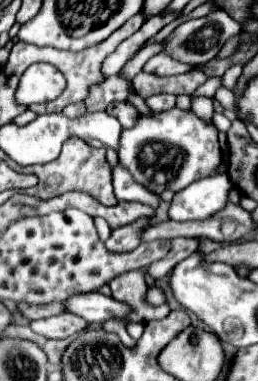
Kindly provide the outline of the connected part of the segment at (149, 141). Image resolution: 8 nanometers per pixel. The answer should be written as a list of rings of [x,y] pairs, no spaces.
[[[171,109],[165,113],[153,113],[153,117],[139,117],[133,129],[123,131],[123,143],[119,147],[119,163],[131,171],[137,183],[145,185],[151,193],[161,195],[167,189],[181,191],[201,177],[215,173],[221,163],[221,149],[217,141],[217,129],[203,123],[193,111]]]

